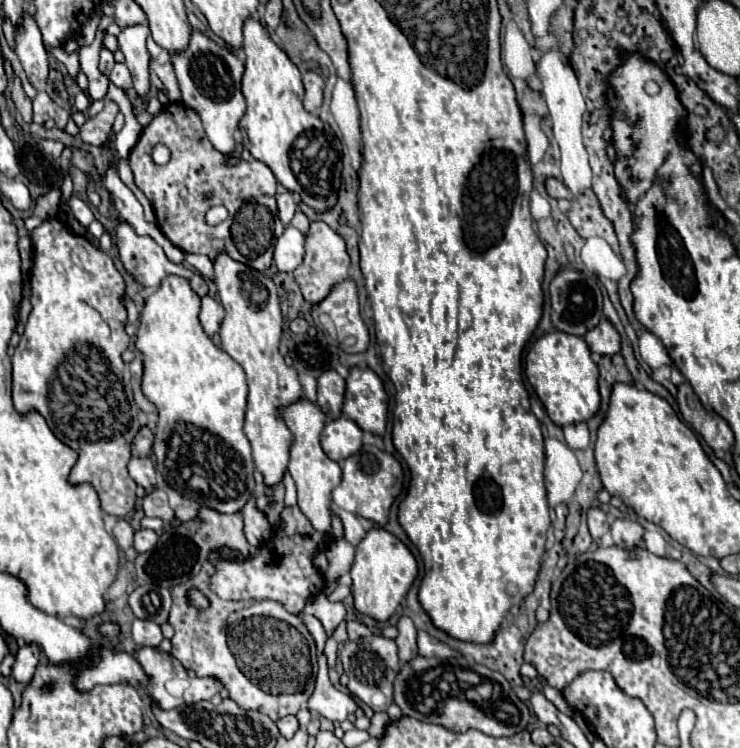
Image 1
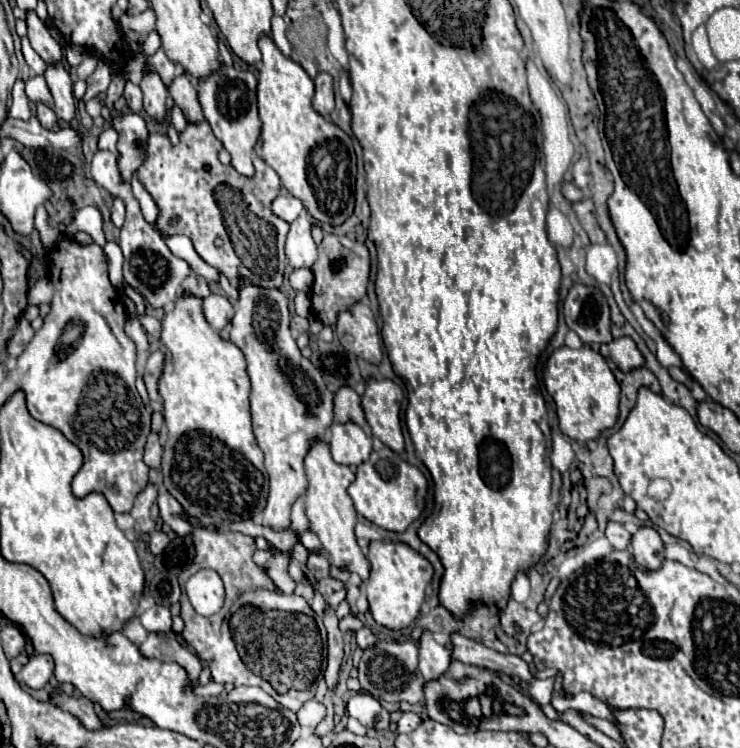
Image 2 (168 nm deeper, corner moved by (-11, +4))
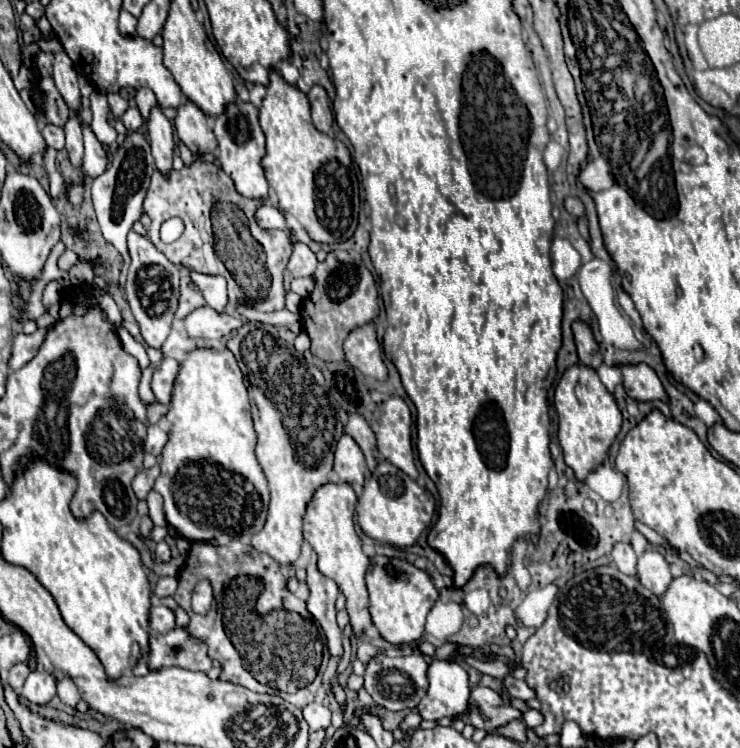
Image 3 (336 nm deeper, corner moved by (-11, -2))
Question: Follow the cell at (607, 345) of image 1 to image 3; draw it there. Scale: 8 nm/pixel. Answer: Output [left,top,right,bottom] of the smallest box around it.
[620,364,668,402]

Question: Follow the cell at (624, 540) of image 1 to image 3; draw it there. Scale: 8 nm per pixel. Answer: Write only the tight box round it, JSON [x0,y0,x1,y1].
[638,550,672,596]

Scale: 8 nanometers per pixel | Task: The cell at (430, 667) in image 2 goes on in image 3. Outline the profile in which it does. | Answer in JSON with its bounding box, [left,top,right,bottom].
[418,660,470,720]

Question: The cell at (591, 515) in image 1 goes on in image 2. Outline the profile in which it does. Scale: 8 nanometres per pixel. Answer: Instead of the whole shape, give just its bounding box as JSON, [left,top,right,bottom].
[606,522,630,550]

